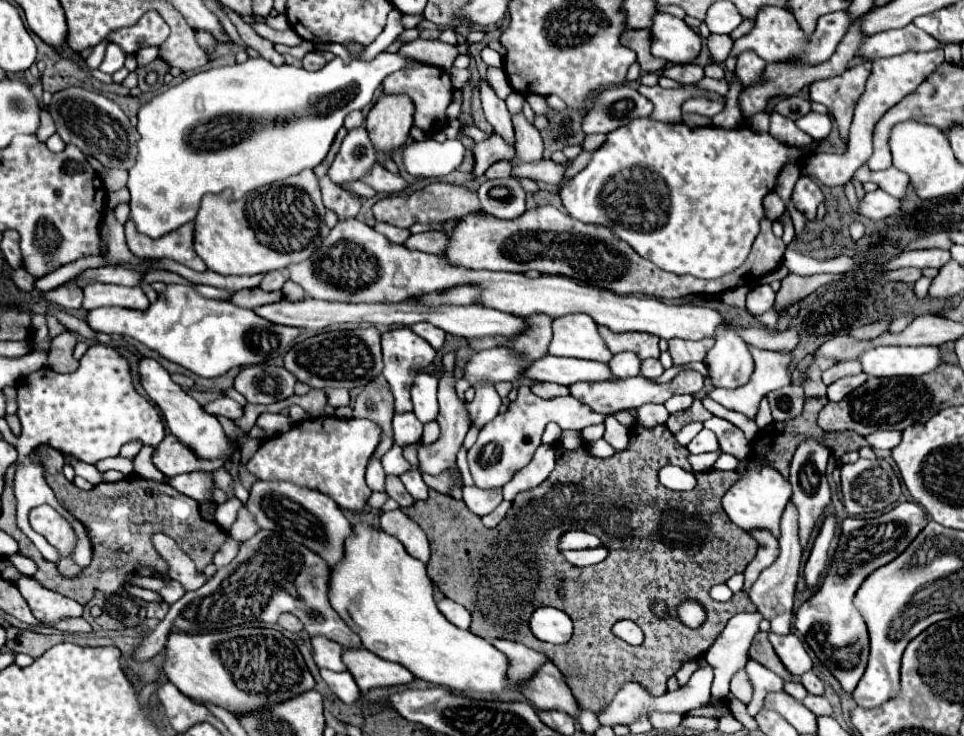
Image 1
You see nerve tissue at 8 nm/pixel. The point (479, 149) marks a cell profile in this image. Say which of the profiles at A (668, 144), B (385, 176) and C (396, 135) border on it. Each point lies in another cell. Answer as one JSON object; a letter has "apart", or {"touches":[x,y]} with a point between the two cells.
{"A":"apart","B":"apart","C":"apart"}

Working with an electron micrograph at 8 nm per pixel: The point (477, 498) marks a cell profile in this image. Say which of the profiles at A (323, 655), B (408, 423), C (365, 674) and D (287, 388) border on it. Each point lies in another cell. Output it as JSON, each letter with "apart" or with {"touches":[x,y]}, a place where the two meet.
{"A":"apart","B":"apart","C":"apart","D":"apart"}

